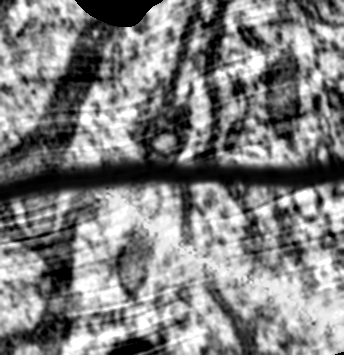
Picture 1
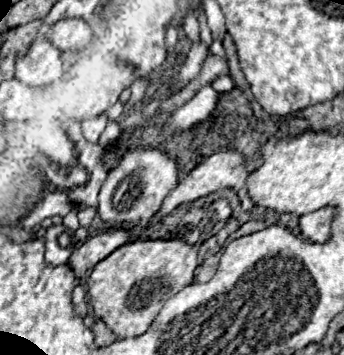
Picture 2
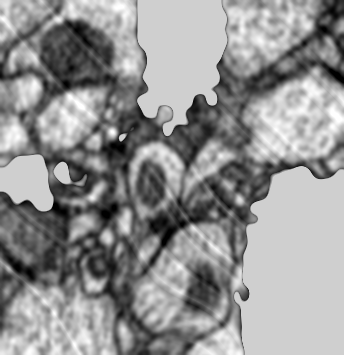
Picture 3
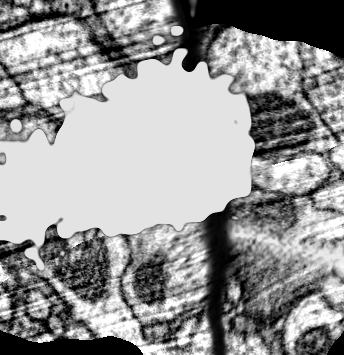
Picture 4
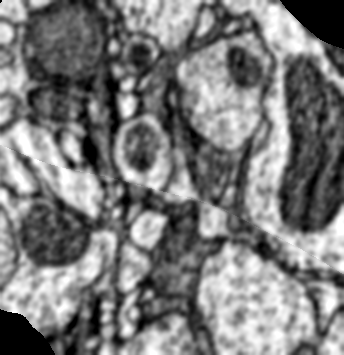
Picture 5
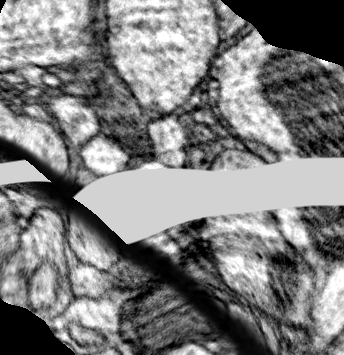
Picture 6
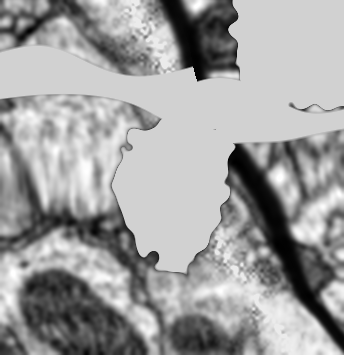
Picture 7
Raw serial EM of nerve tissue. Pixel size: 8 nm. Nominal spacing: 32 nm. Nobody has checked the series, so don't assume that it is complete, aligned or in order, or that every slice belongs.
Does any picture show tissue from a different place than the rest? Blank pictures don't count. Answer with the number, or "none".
1

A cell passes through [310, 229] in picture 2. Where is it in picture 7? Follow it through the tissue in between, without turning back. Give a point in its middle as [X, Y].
[11, 221]

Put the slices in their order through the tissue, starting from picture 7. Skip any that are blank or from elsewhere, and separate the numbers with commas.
7, 6, 5, 4, 3, 2

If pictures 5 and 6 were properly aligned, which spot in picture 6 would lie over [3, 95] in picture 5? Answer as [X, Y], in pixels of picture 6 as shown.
[91, 295]

